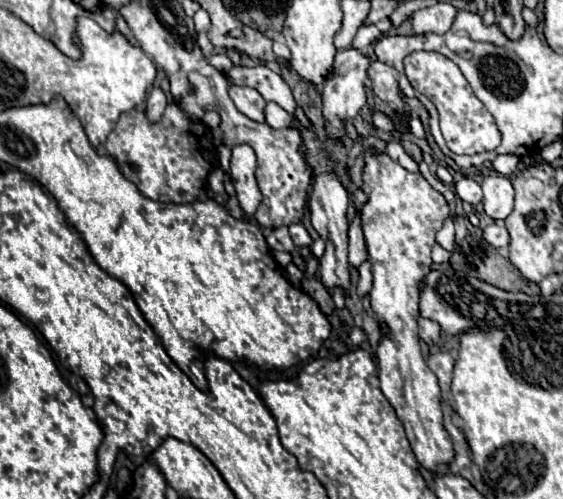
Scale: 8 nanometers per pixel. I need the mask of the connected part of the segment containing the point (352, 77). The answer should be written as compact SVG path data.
M344 49L336 53L334 65L326 77L326 85L322 91L322 117L324 117L324 127L326 135L332 141L344 141L346 131L344 125L348 119L358 115L358 111L366 105L366 93L364 93L364 79L366 79L366 69L368 69L368 57L356 49Z

